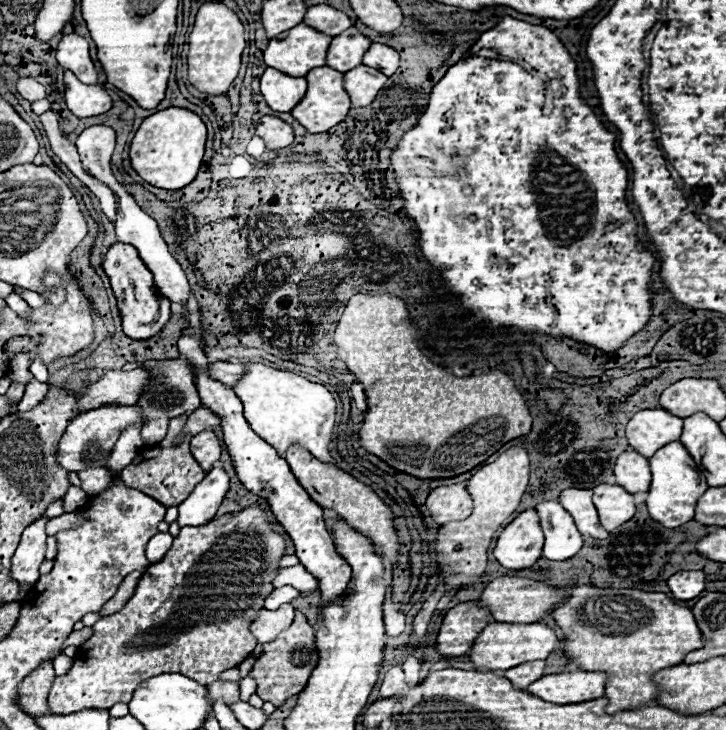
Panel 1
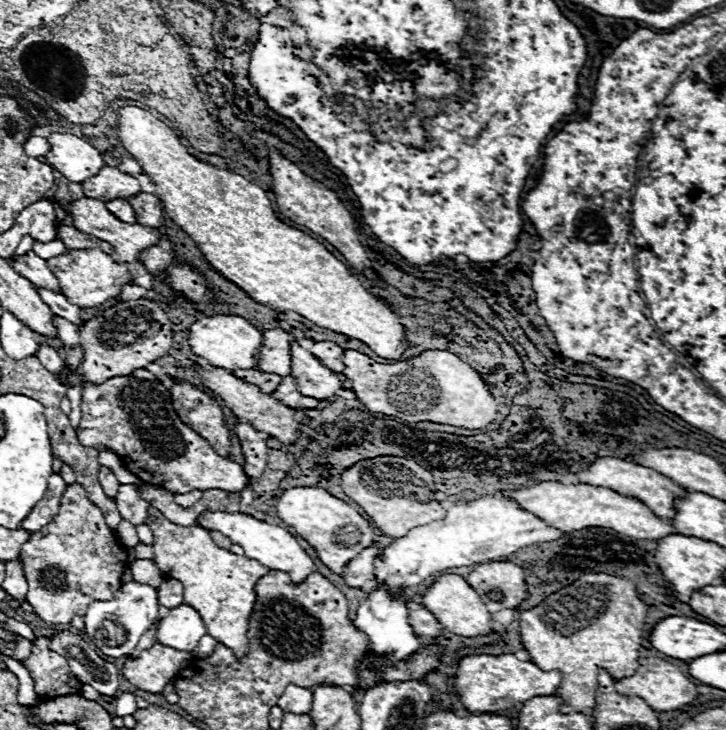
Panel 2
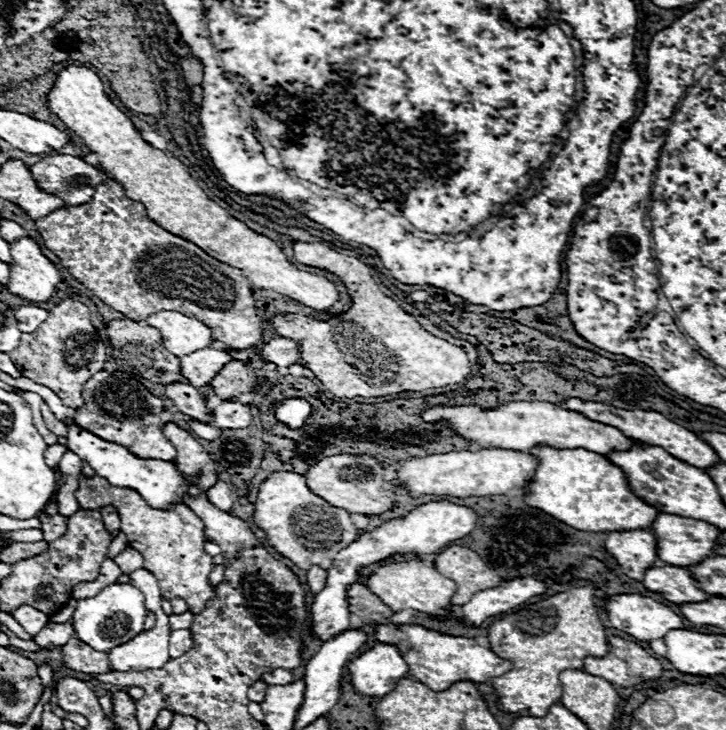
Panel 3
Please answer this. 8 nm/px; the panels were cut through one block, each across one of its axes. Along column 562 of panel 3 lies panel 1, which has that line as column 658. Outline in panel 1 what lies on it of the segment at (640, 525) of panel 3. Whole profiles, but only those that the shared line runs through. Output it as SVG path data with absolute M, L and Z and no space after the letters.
M672 442L662 446L654 456L648 458L652 468L652 484L648 490L646 506L652 520L660 522L666 528L678 528L686 524L686 520L692 520L694 508L702 492L708 490L706 482L700 482L698 466L694 464L692 456L686 452L686 448L680 442Z

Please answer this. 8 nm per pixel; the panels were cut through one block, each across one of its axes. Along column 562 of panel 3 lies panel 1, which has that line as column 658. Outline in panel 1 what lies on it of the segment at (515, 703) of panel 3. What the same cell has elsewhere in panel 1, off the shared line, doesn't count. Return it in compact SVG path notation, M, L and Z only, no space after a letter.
M582 572L578 576L574 586L570 588L566 602L558 604L552 610L552 616L564 636L562 654L568 660L576 662L580 666L580 670L606 672L608 680L606 680L606 694L604 696L610 702L606 712L634 710L634 708L648 706L656 698L656 692L658 692L658 688L652 684L652 674L658 670L680 664L682 656L686 656L686 652L692 652L694 648L702 648L702 634L694 622L690 608L674 604L662 592L592 586L590 576L586 572Z

